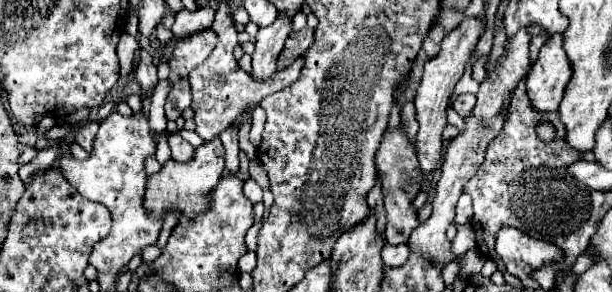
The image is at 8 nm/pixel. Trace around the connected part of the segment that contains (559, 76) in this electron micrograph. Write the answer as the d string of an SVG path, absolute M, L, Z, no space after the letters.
M555 33L539 51L537 63L527 77L529 99L539 111L557 111L561 95L573 77L573 65L563 49L563 35Z

